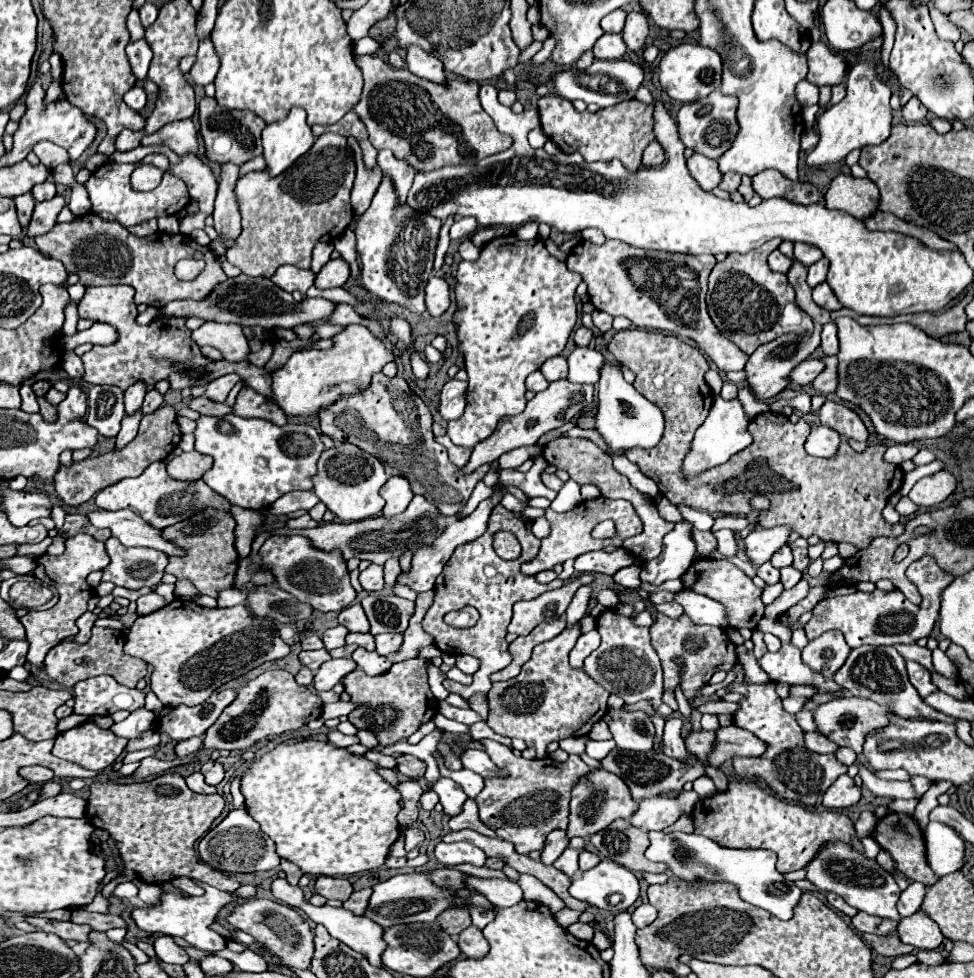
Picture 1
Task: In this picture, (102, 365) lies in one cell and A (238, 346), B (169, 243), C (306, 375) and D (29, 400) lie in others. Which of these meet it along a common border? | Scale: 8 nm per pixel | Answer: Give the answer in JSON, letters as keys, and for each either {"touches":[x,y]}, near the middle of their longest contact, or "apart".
{"A":{"touches":[234,361]},"B":{"touches":[117,284]},"C":{"touches":[271,386]},"D":"apart"}

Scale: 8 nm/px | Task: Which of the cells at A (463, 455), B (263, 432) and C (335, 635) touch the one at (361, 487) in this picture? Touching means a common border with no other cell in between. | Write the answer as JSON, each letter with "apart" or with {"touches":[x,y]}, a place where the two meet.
{"A":"apart","B":{"touches":[315,476]},"C":"apart"}

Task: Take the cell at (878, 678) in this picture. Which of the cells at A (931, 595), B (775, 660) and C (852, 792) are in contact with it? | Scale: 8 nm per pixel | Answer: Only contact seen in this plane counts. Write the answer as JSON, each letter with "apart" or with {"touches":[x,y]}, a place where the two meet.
{"A":{"touches":[873,645]},"B":{"touches":[837,684]},"C":"apart"}

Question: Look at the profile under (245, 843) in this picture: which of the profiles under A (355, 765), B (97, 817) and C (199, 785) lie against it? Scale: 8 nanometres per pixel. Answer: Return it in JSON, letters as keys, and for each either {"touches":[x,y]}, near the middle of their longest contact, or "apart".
{"A":{"touches":[263,831]},"B":{"touches":[202,859]},"C":"apart"}

